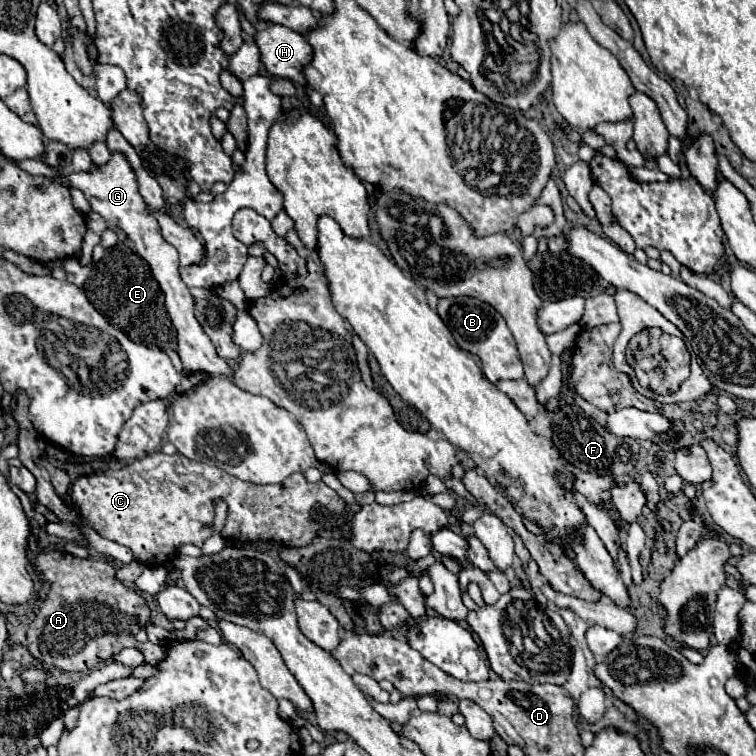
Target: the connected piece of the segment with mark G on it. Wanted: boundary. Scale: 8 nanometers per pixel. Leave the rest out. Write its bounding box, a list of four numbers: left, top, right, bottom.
[50,153,234,375]

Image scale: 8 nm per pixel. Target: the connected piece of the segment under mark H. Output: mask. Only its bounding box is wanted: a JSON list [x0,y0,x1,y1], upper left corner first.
[254,25,312,88]

